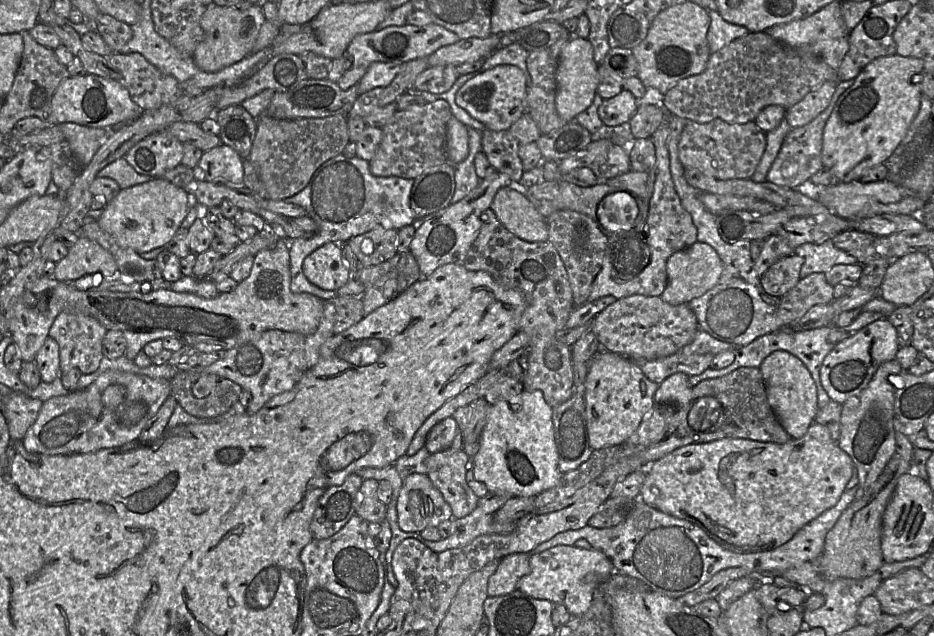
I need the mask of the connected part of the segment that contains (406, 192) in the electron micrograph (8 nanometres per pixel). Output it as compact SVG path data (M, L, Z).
M339 154L320 165L304 189L284 199L287 203L293 203L303 207L306 211L306 216L310 217L317 224L317 232L313 237L288 239L291 291L293 293L310 293L322 300L333 301L338 296L337 291L323 290L311 284L305 277L303 272L303 261L305 257L325 243L335 242L341 243L342 245L351 237L366 233L376 227L398 230L406 225L417 225L419 220L410 207L410 193L413 183L414 179L405 179L398 176L375 176L370 171L369 162L359 157L347 158L343 154Z

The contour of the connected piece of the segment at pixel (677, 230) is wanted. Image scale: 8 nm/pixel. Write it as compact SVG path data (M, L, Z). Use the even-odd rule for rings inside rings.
M669 113L664 114L663 122L660 124L660 126L657 128L657 130L651 136L651 140L652 140L654 147L655 147L656 158L655 158L655 163L654 163L653 167L648 172L649 176L648 176L648 185L647 185L647 196L645 199L642 199L642 200L648 200L648 211L647 211L646 219L645 219L644 223L642 220L642 223L637 226L635 223L633 228L631 230L629 230L628 232L617 233L616 235L612 235L608 238L608 243L607 243L607 246L605 249L602 267L592 283L591 292L588 297L588 302L592 302L592 301L597 300L597 299L604 297L604 296L613 296L616 299L620 299L620 298L635 295L635 294L643 295L643 296L650 296L650 297L651 296L656 296L656 297L659 296L660 297L667 285L666 263L667 263L668 258L672 254L674 254L678 251L681 251L683 249L686 249L689 246L691 246L697 242L697 228L695 227L690 214L683 208L681 201L679 199L679 196L677 195L677 193L675 191L673 181L671 178L671 173L670 173L670 168L669 168L669 153L668 153L668 148L667 148L667 137L669 134L669 115L670 115Z

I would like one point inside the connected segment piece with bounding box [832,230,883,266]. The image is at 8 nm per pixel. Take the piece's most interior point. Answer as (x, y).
(860, 245)

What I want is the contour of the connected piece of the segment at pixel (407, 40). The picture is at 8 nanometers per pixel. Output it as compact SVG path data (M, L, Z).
M438 24L426 26L390 26L382 30L359 34L355 36L346 49L346 55L351 60L351 67L336 82L342 90L347 90L356 85L366 74L374 62L403 64L417 58L427 58L441 47L454 44L460 38L457 34Z

